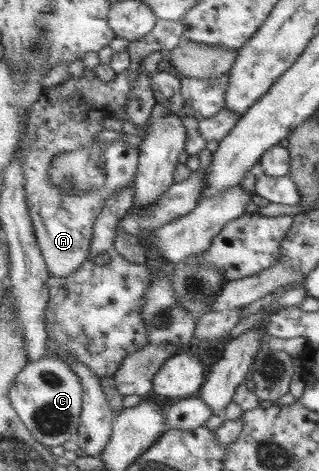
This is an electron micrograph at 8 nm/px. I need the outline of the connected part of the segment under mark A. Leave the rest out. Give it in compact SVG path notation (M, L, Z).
M160 18L150 35L143 37L142 41L134 40L130 49L133 66L119 73L114 81L104 81L99 76L93 80L86 77L78 80L70 78L56 86L45 88L42 97L34 104L25 133L24 145L28 151L24 151L26 158L22 160L22 167L26 173L26 197L35 221L35 232L50 267L50 274L54 278L68 278L76 274L91 258L95 227L99 217L103 215L108 199L105 191L96 189L86 192L74 188L72 192L64 192L50 178L54 159L62 153L72 153L78 149L98 147L105 152L110 147L110 143L97 139L100 131L106 130L104 119L127 113L132 90L139 73L144 70L144 59L156 51L176 49L183 42L185 27L183 20Z

